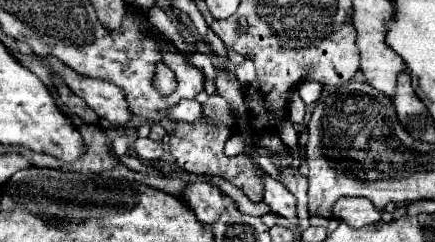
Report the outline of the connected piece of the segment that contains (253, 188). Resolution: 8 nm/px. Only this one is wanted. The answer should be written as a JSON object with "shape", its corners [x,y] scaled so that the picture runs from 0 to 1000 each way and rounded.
{"shape":[[[485,401],[471,434],[471,475],[476,475],[476,500],[490,500],[490,475],[503,475],[508,483],[508,508],[503,517],[490,517],[476,525],[471,508],[457,508],[457,525],[430,525],[430,517],[402,517],[402,550],[393,558],[393,583],[389,583],[389,616],[393,616],[393,640],[402,649],[407,682],[421,690],[425,707],[434,715],[453,715],[453,723],[503,723],[522,748],[531,748],[540,773],[549,773],[577,831],[595,839],[605,822],[605,789],[595,773],[595,723],[582,690],[582,665],[577,649],[522,649],[513,632],[513,599],[517,583],[531,566],[531,517],[540,508],[540,475],[526,442],[503,442],[494,426],[494,401]]]}

